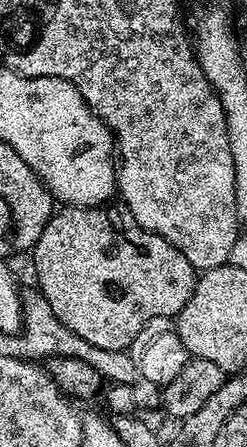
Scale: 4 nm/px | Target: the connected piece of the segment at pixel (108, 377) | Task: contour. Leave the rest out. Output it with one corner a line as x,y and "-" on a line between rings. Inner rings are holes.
39,294
38,301
38,318
32,318
32,315
25,318
24,329
32,337
38,337
32,341
25,343
23,353
28,357
35,357
34,355
46,355
45,357
72,357
81,359
82,362
89,363
94,367
97,374
103,380
111,384
119,384
129,386
133,392
134,403
139,410
143,409
158,409
162,403
162,387
156,383
151,382
150,379
143,375
142,371
138,370
137,364
134,363
131,354
124,350
120,351
106,351
105,348
94,347
93,344
87,343
86,339
81,336
76,336
65,324
62,324
54,315
53,307
44,296

